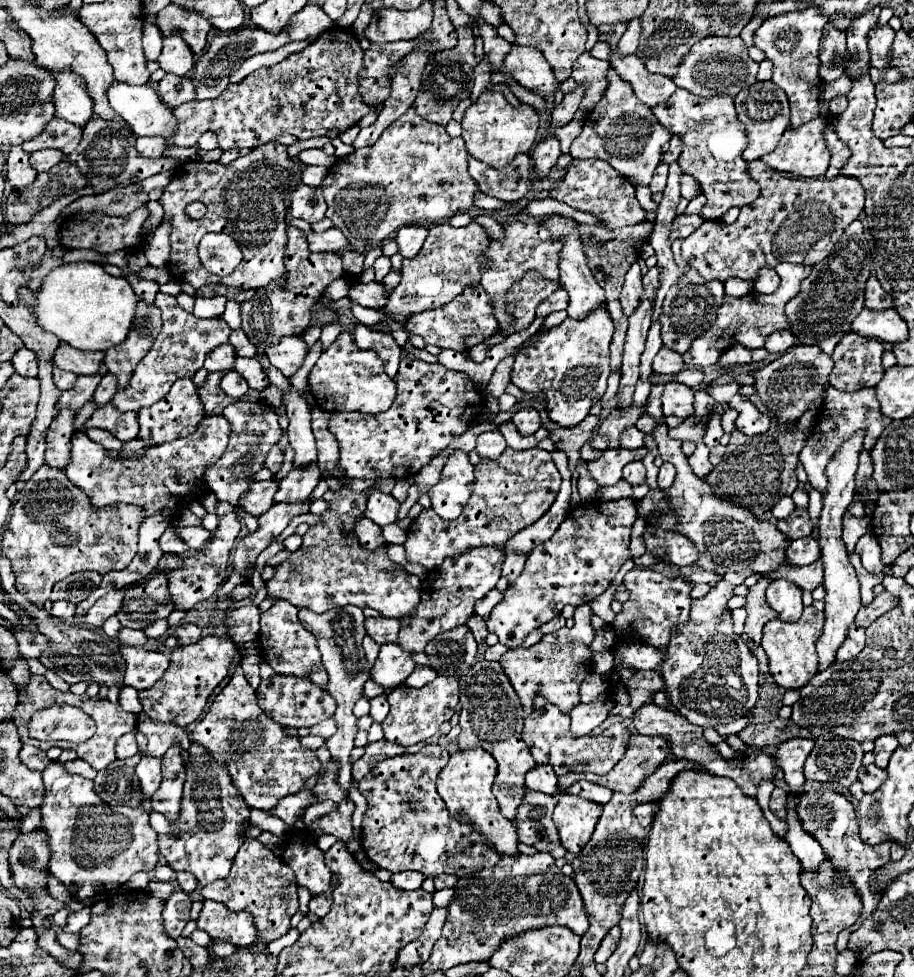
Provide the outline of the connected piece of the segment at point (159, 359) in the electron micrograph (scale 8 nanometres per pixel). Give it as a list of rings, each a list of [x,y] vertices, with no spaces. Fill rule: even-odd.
[[[158,293],[154,305],[162,311],[162,329],[146,357],[138,363],[136,371],[132,373],[130,385],[122,393],[116,393],[112,397],[112,403],[120,411],[140,411],[144,407],[152,407],[152,403],[158,403],[170,391],[176,379],[192,379],[196,371],[204,367],[206,355],[218,345],[226,343],[232,333],[232,329],[226,325],[222,317],[198,319],[192,313],[184,311],[172,295]]]

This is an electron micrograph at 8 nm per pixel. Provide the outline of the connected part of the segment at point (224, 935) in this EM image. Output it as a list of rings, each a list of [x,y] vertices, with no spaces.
[[[204,901],[198,929],[204,929],[214,939],[232,941],[238,947],[248,947],[258,939],[254,919],[248,911],[228,911],[228,907],[216,901]]]

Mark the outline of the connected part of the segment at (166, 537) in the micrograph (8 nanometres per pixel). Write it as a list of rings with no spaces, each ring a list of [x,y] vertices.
[[[174,526],[168,527],[159,539],[159,547],[163,553],[182,554],[188,550],[188,546],[184,543],[175,531]]]

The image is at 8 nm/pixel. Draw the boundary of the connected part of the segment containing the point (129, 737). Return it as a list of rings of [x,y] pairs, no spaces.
[[[134,733],[122,735],[118,739],[118,743],[116,743],[116,757],[118,759],[128,759],[128,757],[132,757],[136,753],[138,753],[138,743],[134,739]]]

